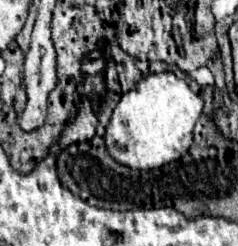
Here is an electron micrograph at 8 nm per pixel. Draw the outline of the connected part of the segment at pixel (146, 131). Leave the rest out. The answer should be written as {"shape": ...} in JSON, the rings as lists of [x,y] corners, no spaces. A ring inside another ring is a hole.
{"shape":[[[152,73],[138,81],[116,105],[106,129],[106,147],[110,155],[132,169],[156,169],[180,159],[192,145],[192,131],[202,113],[204,101],[190,85],[170,73]]]}

